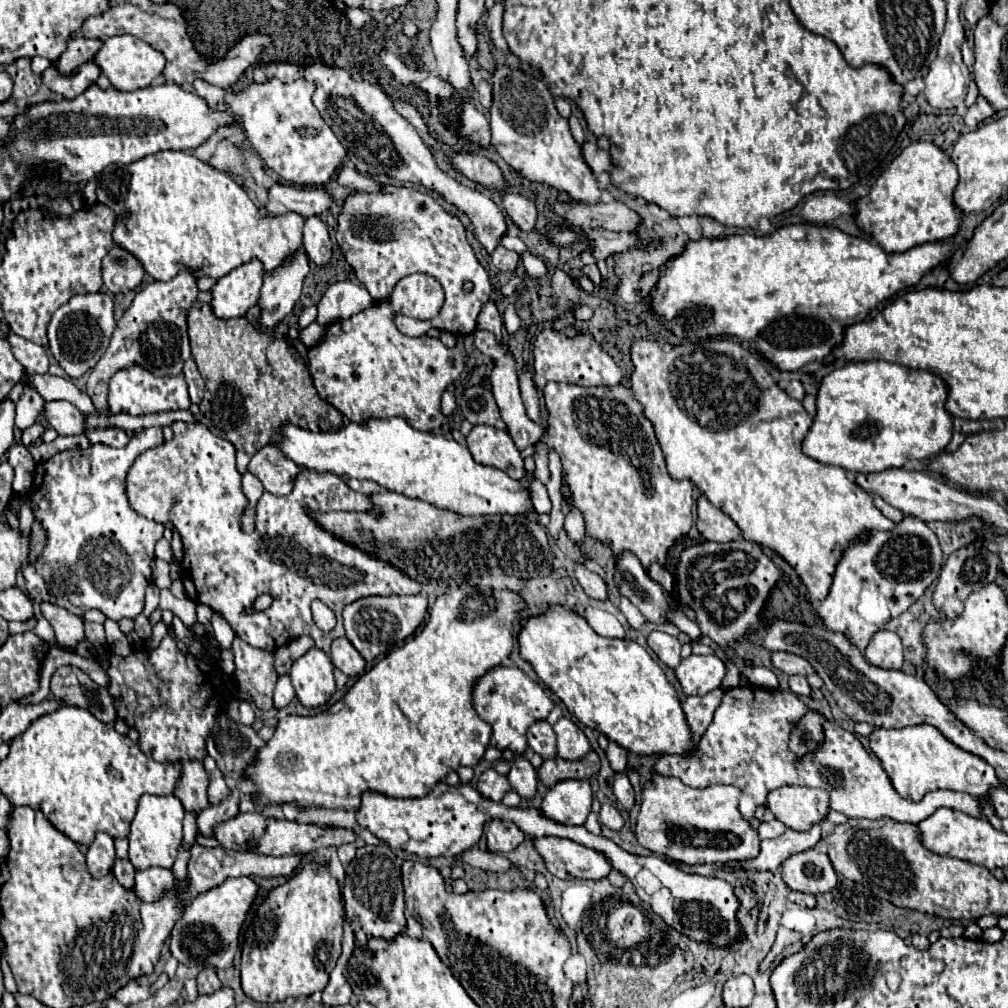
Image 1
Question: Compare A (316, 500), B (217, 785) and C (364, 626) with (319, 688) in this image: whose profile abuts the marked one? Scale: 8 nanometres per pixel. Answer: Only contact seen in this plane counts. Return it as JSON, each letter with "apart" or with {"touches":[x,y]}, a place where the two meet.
{"A":{"touches":[321,649]},"B":"apart","C":"apart"}

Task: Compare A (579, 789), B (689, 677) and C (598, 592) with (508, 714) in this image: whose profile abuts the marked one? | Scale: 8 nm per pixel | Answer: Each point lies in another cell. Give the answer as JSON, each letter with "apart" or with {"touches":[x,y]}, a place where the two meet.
{"A":"apart","B":"apart","C":"apart"}

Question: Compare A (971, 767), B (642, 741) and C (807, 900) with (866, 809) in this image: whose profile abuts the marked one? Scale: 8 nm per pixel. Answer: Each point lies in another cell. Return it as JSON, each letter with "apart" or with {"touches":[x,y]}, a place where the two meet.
{"A":{"touches":[926,792]},"B":{"touches":[679,753]},"C":"apart"}

